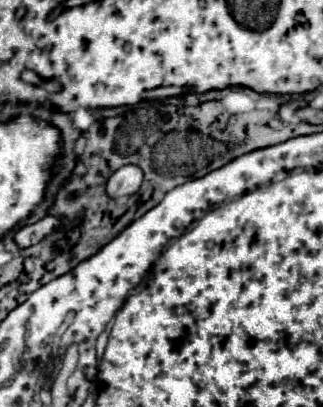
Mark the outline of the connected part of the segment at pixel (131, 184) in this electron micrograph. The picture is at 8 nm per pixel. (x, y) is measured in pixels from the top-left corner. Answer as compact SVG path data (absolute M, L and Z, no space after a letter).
M132 164L122 166L120 170L116 170L110 176L110 180L106 184L106 192L108 192L110 198L134 194L134 192L138 192L142 178L144 178L144 172L138 166L132 166Z

